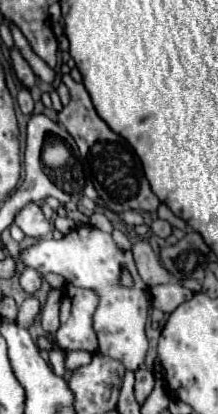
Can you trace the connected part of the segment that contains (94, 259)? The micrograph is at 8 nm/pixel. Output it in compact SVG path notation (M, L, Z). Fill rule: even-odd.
M75 227L71 233L67 233L59 241L55 241L55 239L39 239L35 245L31 245L27 249L21 249L21 261L27 267L37 269L41 275L57 273L57 275L65 277L65 281L75 285L75 287L93 289L99 295L99 307L97 307L97 311L93 315L93 329L95 329L97 339L99 339L99 353L121 361L127 371L137 371L139 369L139 365L143 363L145 353L147 353L145 323L147 323L147 315L149 315L149 287L141 281L129 251L127 253L119 251L109 233L103 233L103 231L95 229L95 227ZM121 269L127 269L131 273L131 277L133 277L133 285L131 287L121 285Z

